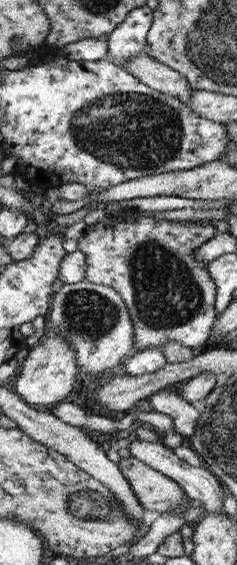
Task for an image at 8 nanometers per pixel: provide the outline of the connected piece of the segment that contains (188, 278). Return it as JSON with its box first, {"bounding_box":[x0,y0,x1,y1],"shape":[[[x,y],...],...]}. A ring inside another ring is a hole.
{"bounding_box":[79,211,218,352],"shape":[[[152,211],[128,212],[126,219],[110,226],[94,224],[79,240],[79,250],[87,256],[88,280],[112,286],[119,291],[129,309],[135,326],[133,352],[151,346],[160,347],[175,340],[186,348],[202,346],[210,338],[210,330],[216,322],[215,309],[217,286],[208,272],[208,264],[195,257],[195,252],[218,234],[212,225],[180,225],[178,221],[157,220],[149,215]]]}

